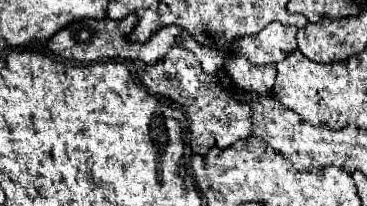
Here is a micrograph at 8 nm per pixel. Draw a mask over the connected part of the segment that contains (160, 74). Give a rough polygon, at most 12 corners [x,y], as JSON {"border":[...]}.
{"border":[[171,48],[153,66],[135,60],[153,94],[189,118],[193,152],[251,136],[237,102],[195,54]]}

